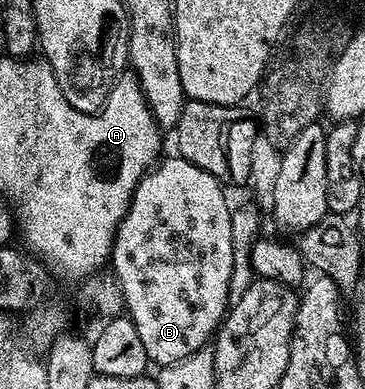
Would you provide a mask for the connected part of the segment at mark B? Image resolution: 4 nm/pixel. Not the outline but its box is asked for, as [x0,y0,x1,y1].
[110,159,234,368]

